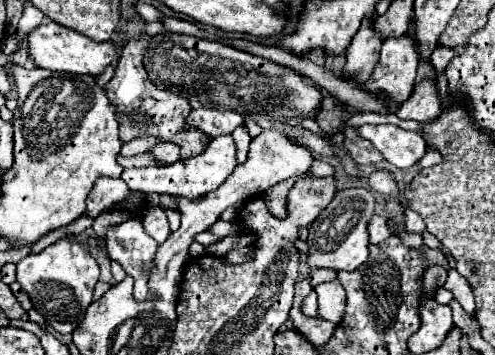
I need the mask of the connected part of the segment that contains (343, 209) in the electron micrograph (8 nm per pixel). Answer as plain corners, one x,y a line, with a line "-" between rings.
356,187
336,193
332,203
318,215
318,219
308,227
308,267
332,269
332,271
354,271
368,259
368,233
366,221
374,215
376,201
368,189

